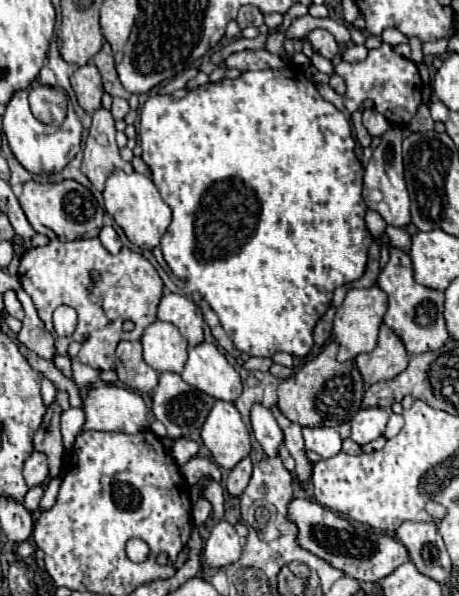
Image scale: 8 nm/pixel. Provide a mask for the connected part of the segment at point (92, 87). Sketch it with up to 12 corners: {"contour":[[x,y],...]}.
{"contour":[[94,62],[72,74],[72,90],[86,114],[100,108],[104,94]]}

